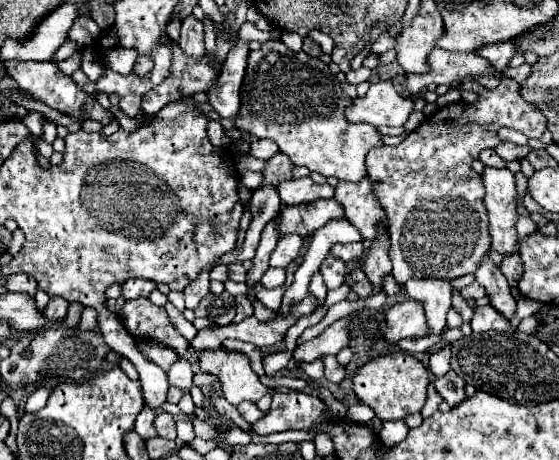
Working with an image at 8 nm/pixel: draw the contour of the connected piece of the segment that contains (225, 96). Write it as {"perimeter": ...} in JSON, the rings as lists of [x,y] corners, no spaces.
{"perimeter":[[[248,21],[242,25],[238,43],[228,53],[226,61],[222,63],[222,73],[214,89],[208,93],[210,105],[220,117],[234,121],[234,113],[238,113],[240,87],[242,87],[242,77],[246,73],[244,69],[246,69],[246,61],[250,53],[250,43],[252,41],[266,42],[278,38],[281,38],[278,31],[260,31],[254,23],[248,23]]]}

